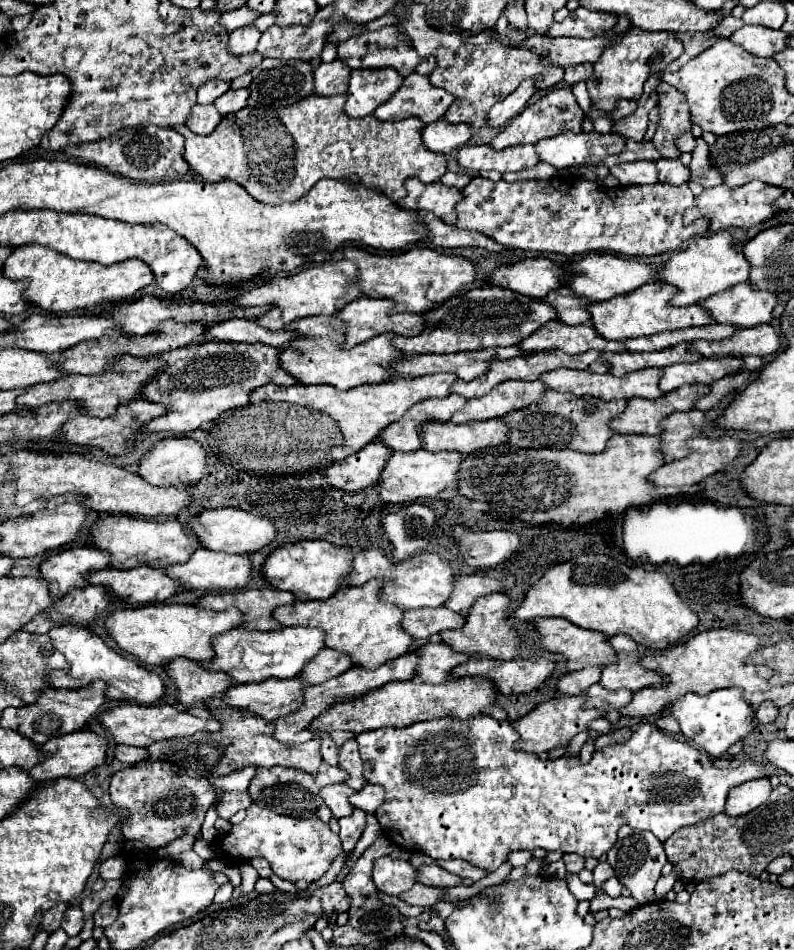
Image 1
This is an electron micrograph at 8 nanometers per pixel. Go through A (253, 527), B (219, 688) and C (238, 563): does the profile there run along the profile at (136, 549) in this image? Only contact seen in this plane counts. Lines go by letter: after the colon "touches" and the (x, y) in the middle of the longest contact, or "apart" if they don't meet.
A: touches (195, 533)
B: apart
C: touches (183, 562)

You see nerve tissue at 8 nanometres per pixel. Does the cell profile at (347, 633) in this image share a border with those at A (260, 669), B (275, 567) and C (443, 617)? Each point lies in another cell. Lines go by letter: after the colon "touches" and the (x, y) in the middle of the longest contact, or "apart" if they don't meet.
A: touches (311, 627)
B: touches (322, 599)
C: touches (404, 628)

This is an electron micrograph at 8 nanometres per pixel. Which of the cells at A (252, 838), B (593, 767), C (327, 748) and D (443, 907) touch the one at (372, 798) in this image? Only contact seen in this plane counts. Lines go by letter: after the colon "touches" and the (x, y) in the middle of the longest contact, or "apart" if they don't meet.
A: apart
B: touches (384, 794)
C: apart
D: apart

